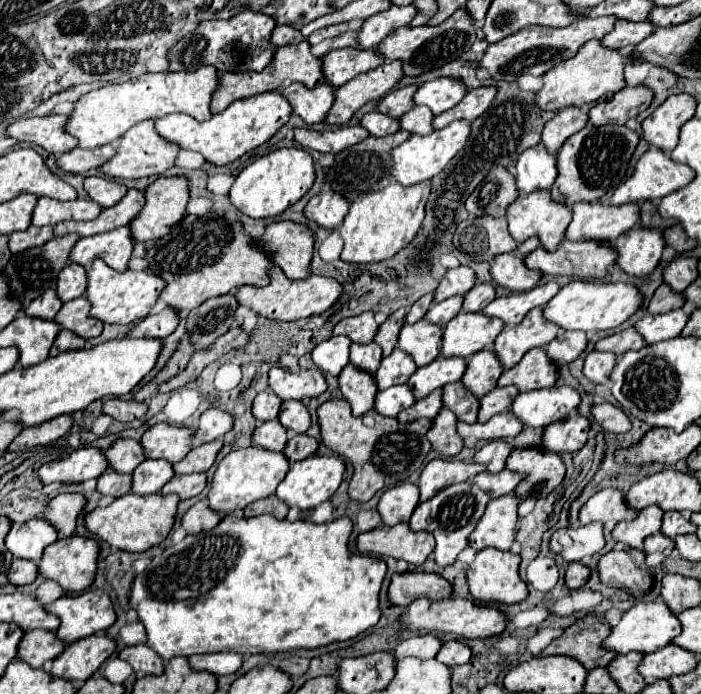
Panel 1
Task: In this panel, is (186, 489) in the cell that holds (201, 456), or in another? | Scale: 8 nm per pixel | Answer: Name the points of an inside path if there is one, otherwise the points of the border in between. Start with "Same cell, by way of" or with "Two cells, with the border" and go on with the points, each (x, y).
Two cells, with the border (176, 475), (180, 476), (185, 474), (194, 474), (197, 472), (206, 472)

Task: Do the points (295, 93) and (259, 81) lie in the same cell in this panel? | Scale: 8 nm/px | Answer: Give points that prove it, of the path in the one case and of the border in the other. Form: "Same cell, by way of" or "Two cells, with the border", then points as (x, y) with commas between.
Two cells, with the border (279, 91), (288, 83), (300, 82), (307, 88), (316, 88), (324, 81)

